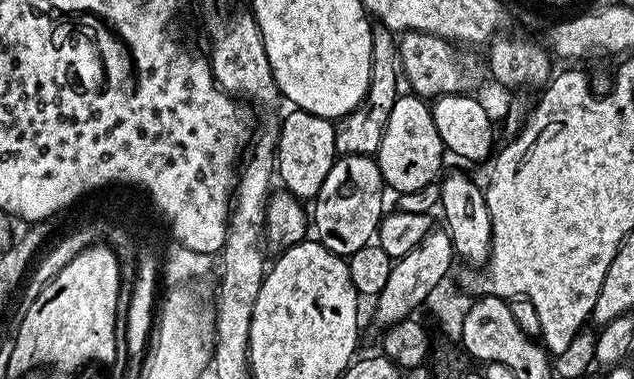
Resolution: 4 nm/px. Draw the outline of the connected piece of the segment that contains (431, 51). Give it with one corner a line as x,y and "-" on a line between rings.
411,31
400,34
397,43
399,69
409,80
414,94
422,99
436,99
454,94
476,94
477,88
487,81
487,61
484,56
476,57
473,53
460,53
456,44
444,37
436,37
423,31

